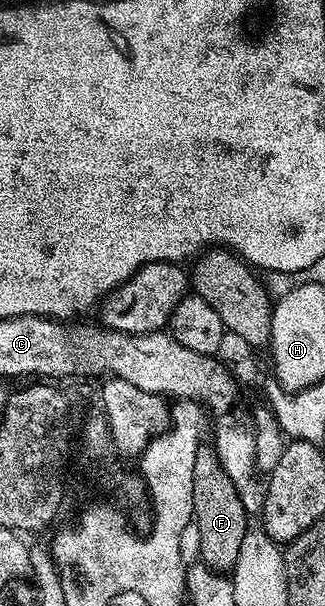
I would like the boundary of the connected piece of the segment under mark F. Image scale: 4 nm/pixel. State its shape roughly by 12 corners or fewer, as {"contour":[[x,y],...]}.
{"contour":[[203,443],[192,469],[200,560],[230,572],[249,513]]}

